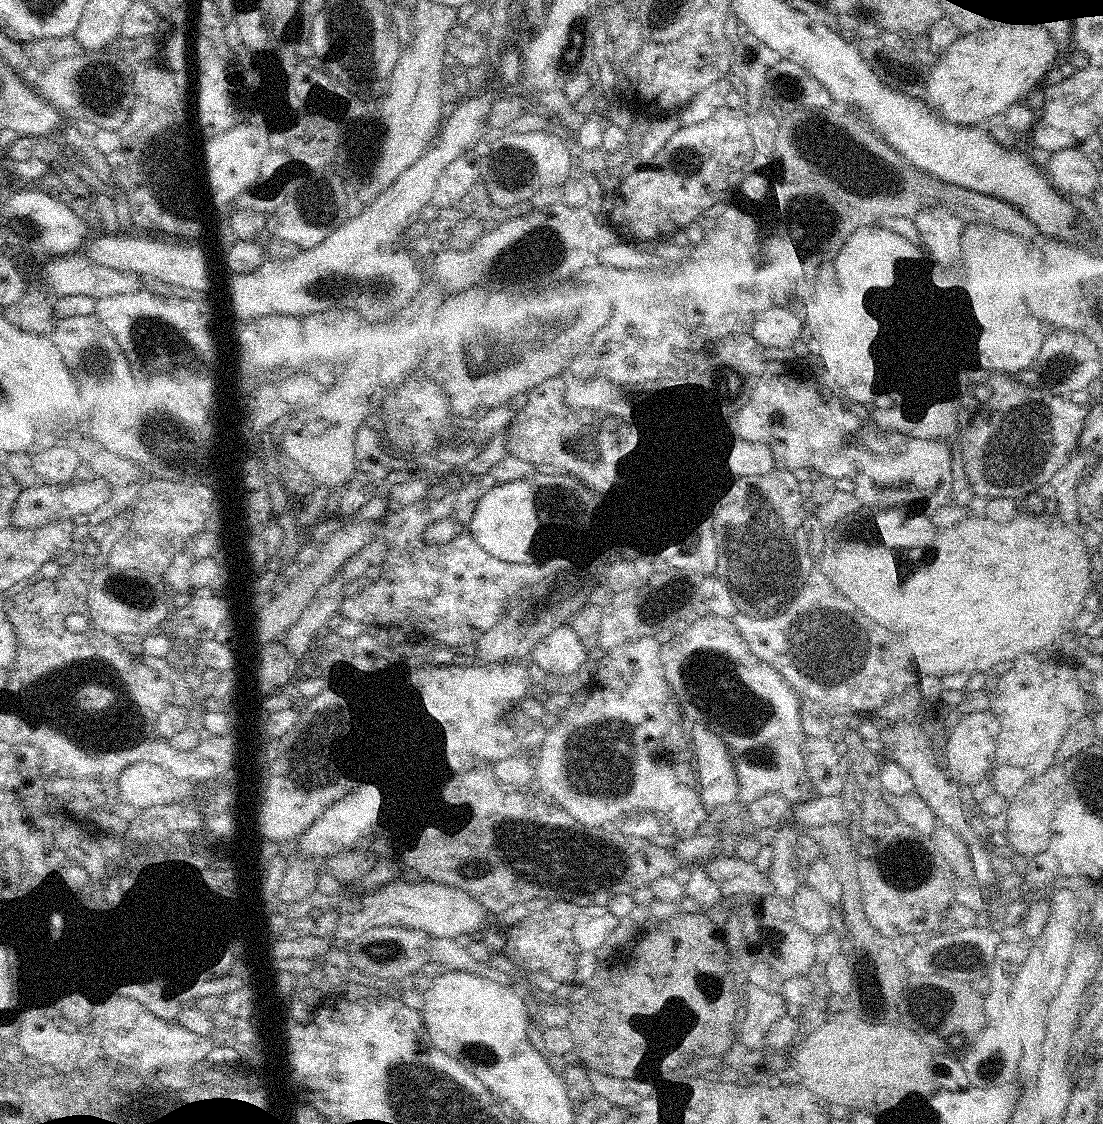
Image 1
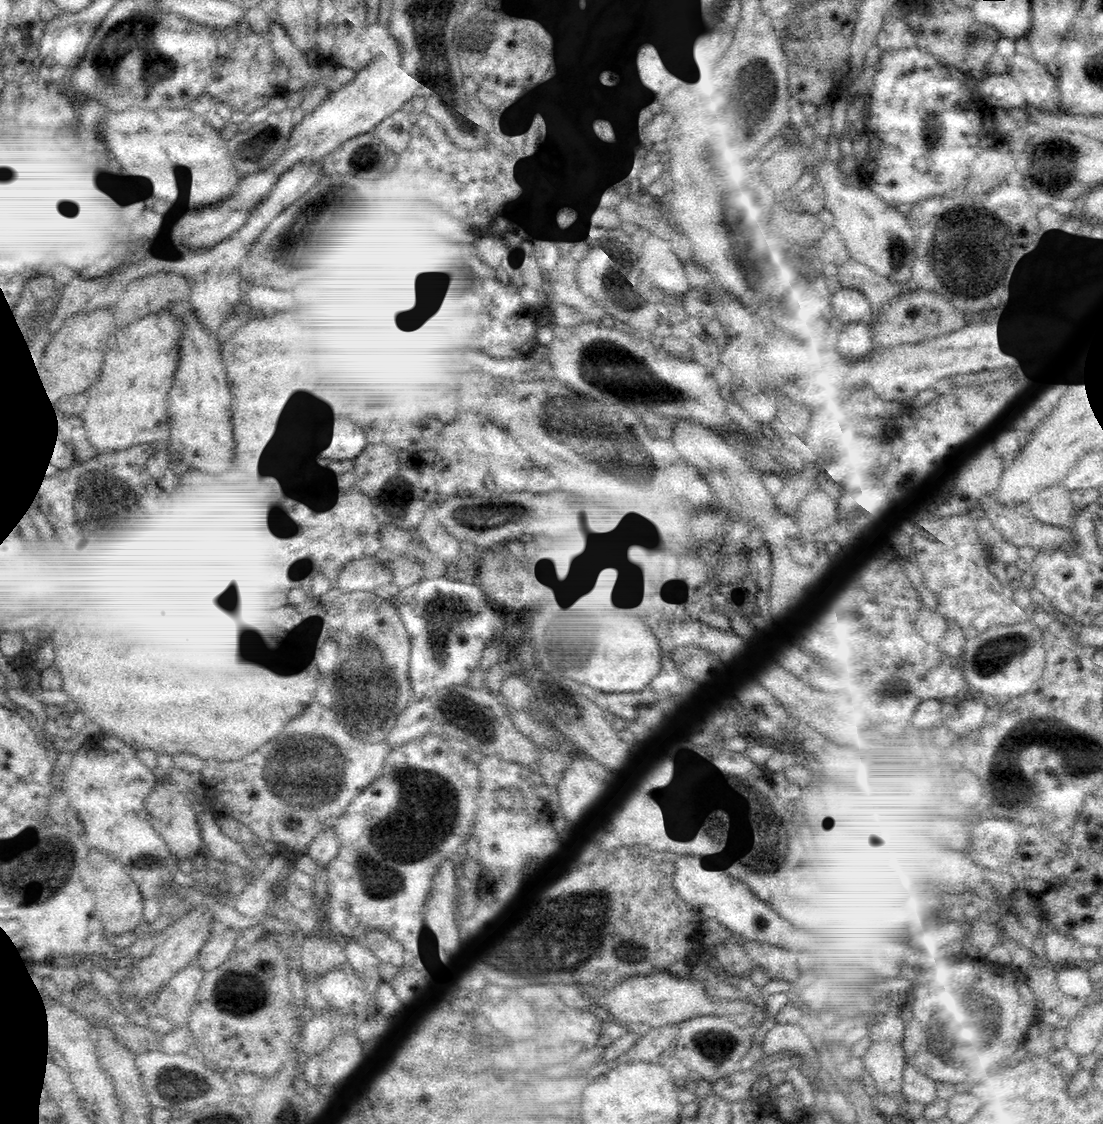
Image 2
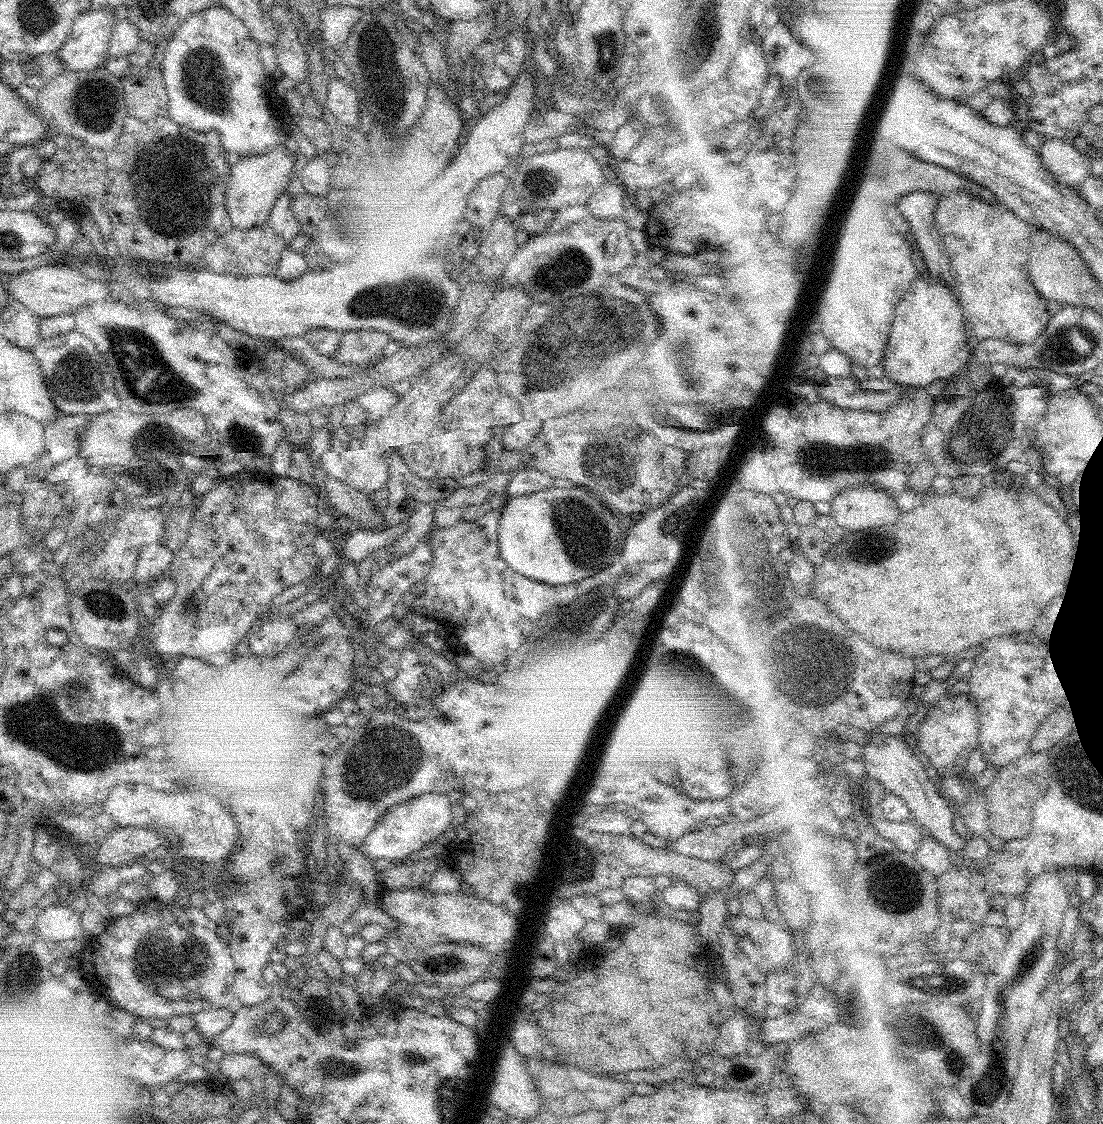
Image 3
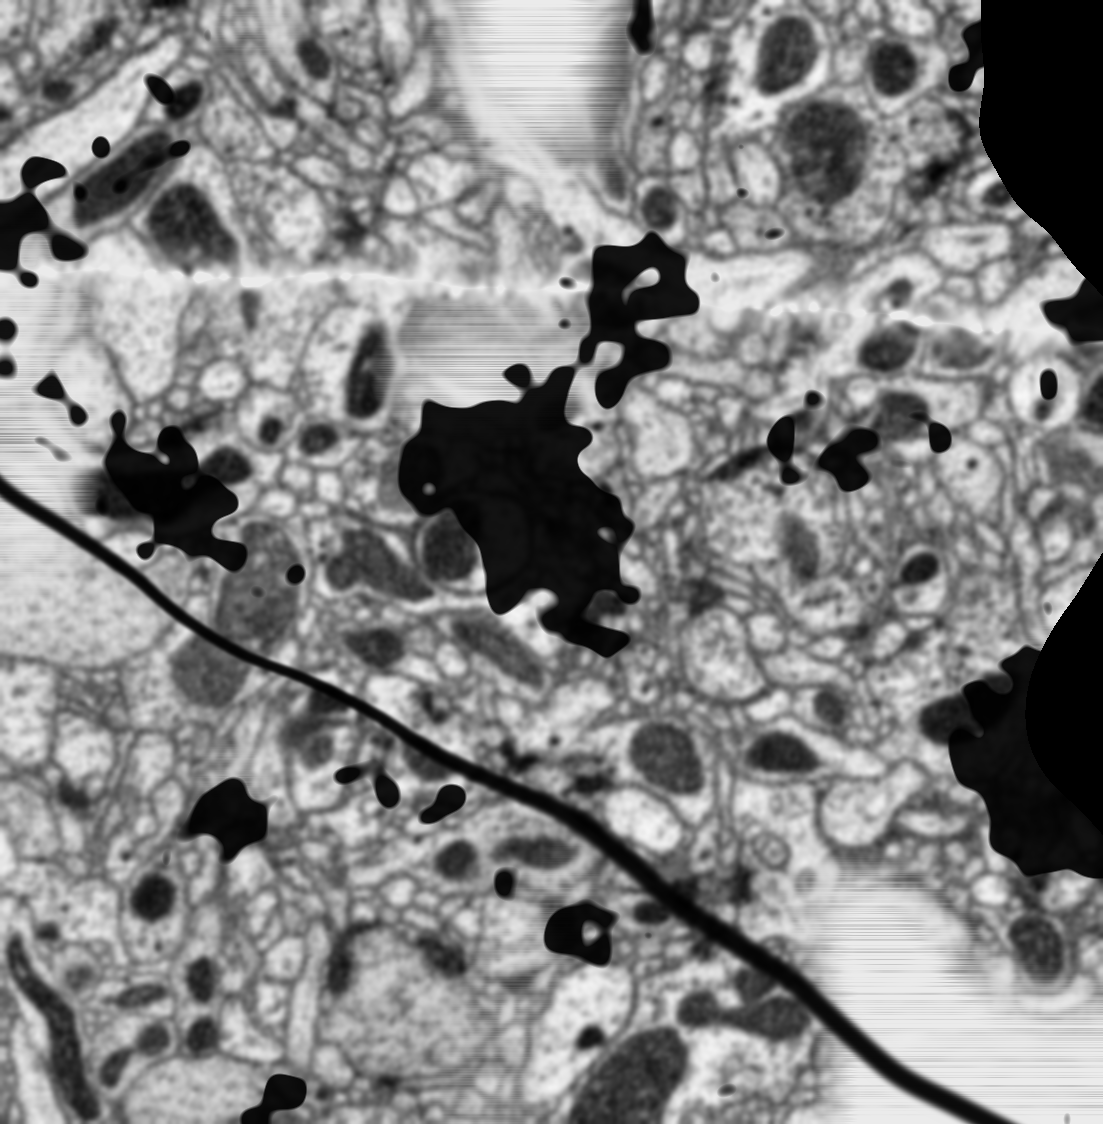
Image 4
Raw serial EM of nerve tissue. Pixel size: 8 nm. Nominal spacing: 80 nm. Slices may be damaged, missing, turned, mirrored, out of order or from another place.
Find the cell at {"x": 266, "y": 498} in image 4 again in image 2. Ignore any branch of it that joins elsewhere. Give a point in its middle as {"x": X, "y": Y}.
{"x": 364, "y": 574}

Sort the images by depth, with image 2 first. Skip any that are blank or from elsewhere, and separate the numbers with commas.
2, 1, 3, 4

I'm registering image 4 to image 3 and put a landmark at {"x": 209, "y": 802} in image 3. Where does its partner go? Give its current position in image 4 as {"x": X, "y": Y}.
{"x": 831, "y": 785}

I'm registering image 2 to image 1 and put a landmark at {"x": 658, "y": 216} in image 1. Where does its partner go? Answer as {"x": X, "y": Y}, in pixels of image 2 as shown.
{"x": 486, "y": 332}

